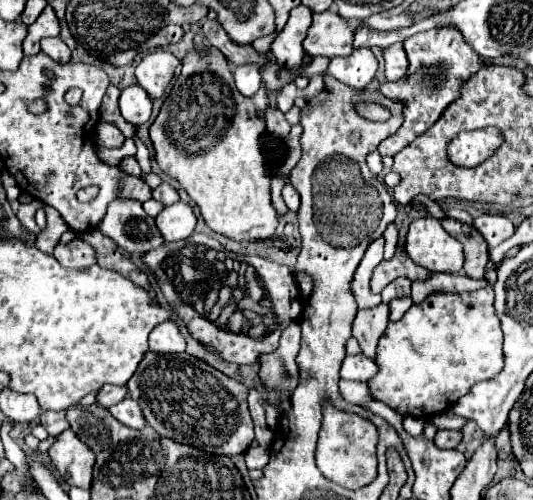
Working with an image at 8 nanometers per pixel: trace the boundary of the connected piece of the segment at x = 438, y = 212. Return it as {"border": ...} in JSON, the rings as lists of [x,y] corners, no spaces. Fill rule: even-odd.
{"border":[[[418,195],[411,201],[410,205],[414,204],[415,202],[422,203],[427,209],[429,209],[431,216],[439,219],[440,221],[443,218],[446,218],[441,207],[436,202],[431,201],[428,197],[424,195]]]}

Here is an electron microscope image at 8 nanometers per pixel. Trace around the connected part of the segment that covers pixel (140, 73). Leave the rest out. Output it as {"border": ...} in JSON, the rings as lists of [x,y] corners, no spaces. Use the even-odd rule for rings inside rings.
{"border":[[[167,51],[147,53],[135,69],[137,83],[147,91],[151,99],[159,99],[165,93],[165,87],[175,75],[179,59]]]}

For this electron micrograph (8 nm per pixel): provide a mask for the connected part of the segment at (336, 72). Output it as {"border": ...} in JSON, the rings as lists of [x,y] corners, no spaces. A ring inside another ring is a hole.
{"border":[[[359,47],[349,57],[331,59],[327,71],[341,83],[347,83],[351,87],[363,87],[375,77],[377,65],[379,61],[373,51],[369,47]]]}

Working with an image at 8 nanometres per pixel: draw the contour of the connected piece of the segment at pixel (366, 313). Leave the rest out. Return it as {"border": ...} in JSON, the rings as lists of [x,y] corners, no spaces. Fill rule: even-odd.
{"border":[[[381,303],[371,309],[359,309],[353,321],[353,337],[359,341],[363,353],[375,361],[377,355],[377,341],[387,327],[389,305]]]}

